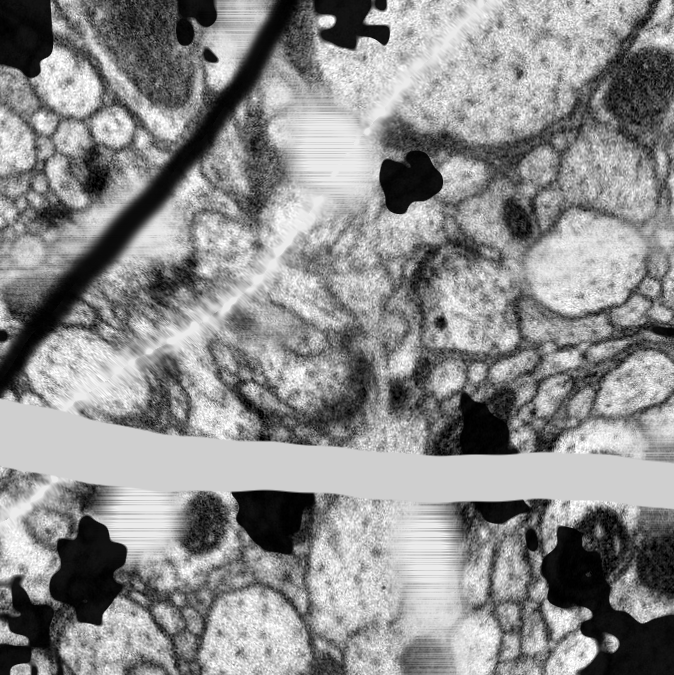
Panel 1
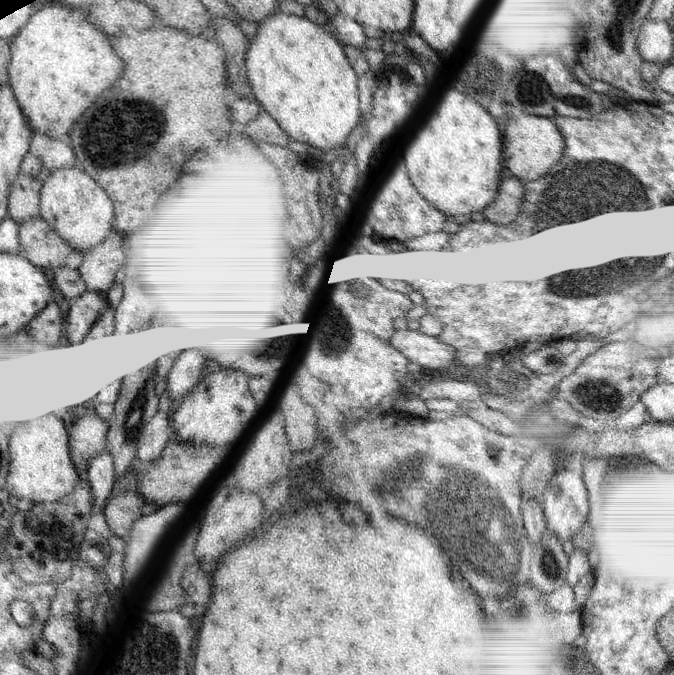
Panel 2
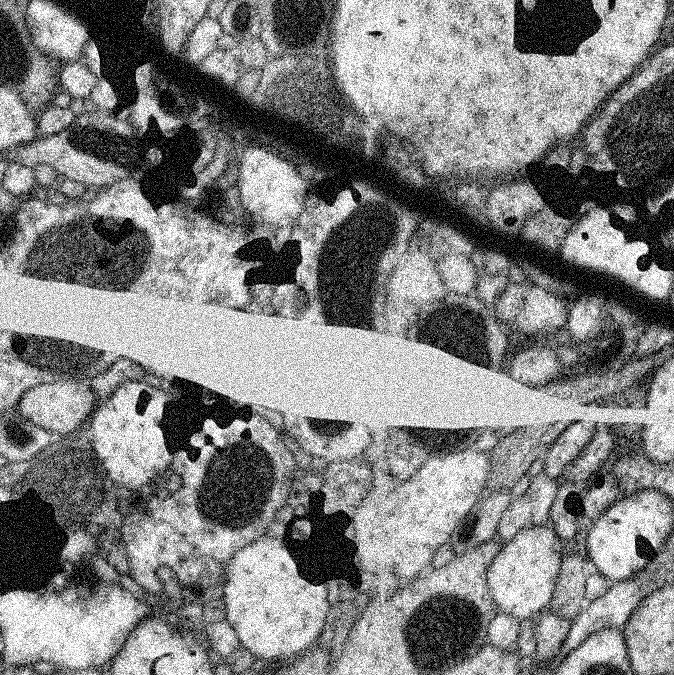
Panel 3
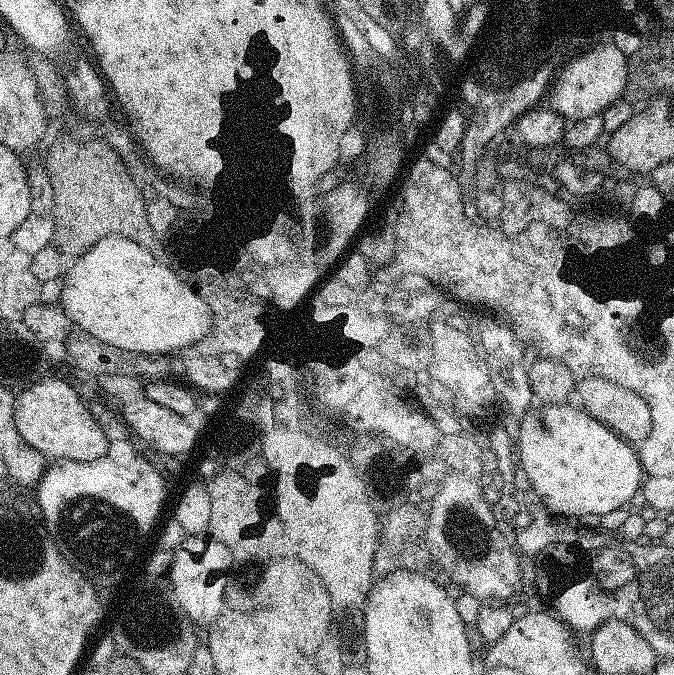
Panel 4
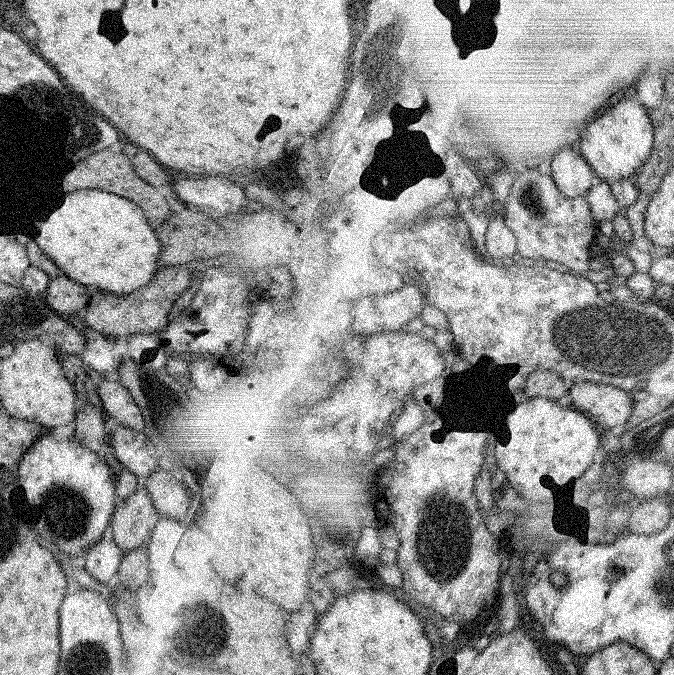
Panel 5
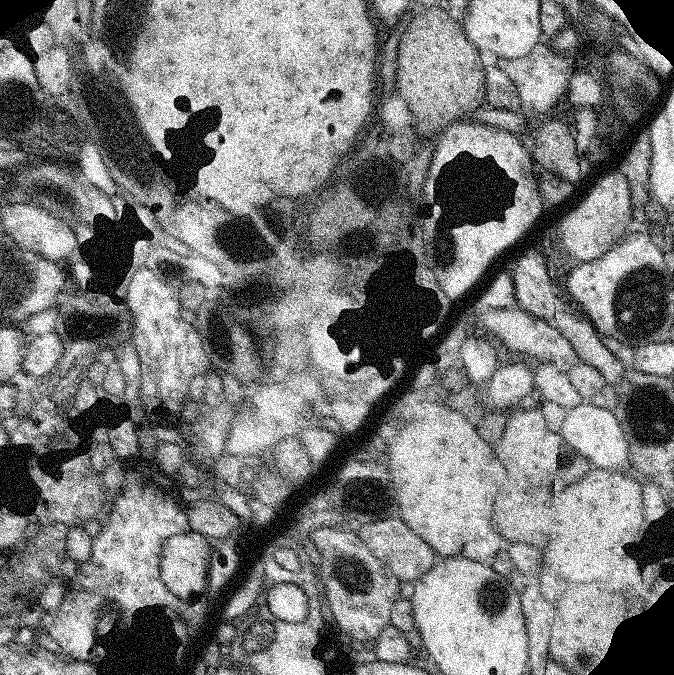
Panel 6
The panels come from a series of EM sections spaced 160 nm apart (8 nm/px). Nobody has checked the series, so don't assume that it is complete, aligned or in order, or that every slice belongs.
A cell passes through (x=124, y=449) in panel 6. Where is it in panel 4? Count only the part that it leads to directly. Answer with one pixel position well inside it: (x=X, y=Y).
(x=523, y=203)

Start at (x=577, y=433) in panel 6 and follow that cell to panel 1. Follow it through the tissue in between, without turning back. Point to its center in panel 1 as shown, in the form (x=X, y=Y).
(x=477, y=642)

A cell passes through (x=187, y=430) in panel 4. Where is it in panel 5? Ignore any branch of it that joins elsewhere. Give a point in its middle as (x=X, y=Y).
(x=115, y=401)

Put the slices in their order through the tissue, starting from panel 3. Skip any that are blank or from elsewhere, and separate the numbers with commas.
3, 2, 5, 1, 4, 6

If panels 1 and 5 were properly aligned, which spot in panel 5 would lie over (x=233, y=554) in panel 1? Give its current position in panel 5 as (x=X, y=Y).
(x=409, y=583)

